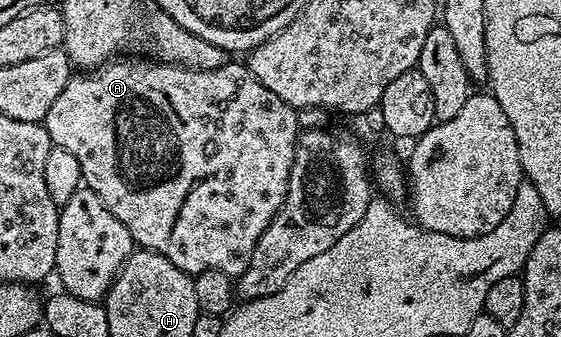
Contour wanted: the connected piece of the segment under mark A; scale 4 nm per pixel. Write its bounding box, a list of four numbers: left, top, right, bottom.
[43,57,302,277]

